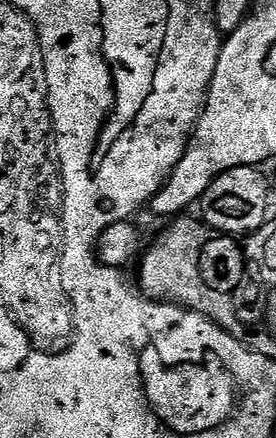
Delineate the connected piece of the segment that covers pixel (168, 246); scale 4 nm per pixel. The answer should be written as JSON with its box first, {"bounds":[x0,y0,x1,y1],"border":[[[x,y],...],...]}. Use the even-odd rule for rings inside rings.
{"bounds":[139,220,211,314],"border":[[[177,220],[169,226],[157,239],[153,242],[153,247],[146,249],[144,254],[140,257],[139,265],[141,264],[141,283],[139,283],[139,289],[146,298],[151,298],[159,303],[168,303],[174,306],[184,306],[187,310],[194,310],[196,314],[201,314],[203,308],[206,305],[204,301],[205,286],[201,282],[211,282],[211,276],[209,274],[203,274],[203,272],[211,272],[207,268],[211,268],[207,262],[203,264],[201,262],[201,256],[199,260],[194,257],[196,246],[201,246],[202,239],[205,239],[210,233],[208,229],[200,221],[197,222],[181,222],[185,220]]]}

